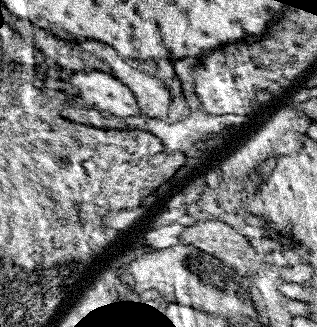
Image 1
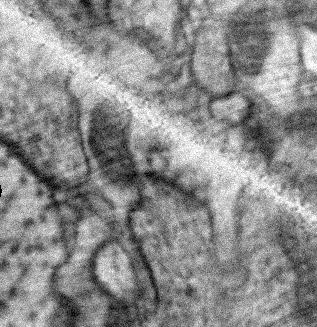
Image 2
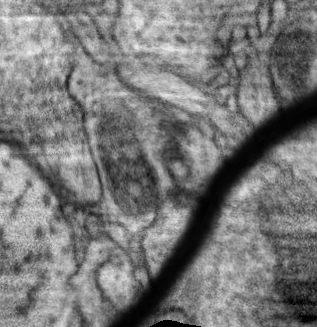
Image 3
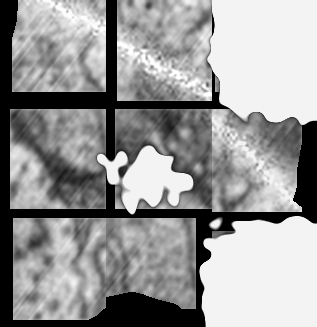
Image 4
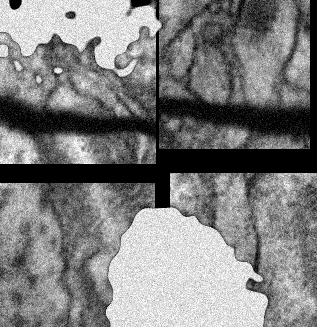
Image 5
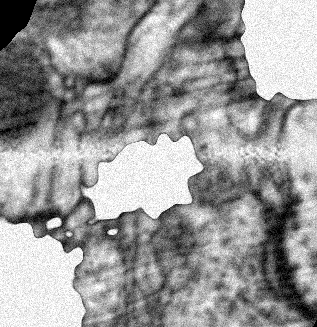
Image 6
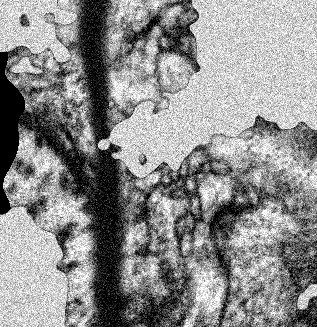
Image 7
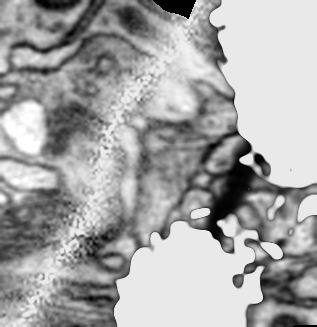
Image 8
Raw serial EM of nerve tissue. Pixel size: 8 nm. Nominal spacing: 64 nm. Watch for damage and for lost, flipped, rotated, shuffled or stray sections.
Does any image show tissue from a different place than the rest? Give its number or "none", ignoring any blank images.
8

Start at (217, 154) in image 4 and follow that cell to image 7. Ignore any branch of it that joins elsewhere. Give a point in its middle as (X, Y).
(217, 189)

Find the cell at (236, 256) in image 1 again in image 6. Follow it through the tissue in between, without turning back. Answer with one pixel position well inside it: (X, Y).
(66, 189)

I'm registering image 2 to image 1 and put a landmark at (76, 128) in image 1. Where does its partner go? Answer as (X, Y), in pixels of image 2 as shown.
(160, 287)

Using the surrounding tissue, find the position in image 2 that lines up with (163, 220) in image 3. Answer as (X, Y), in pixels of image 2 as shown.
(150, 205)

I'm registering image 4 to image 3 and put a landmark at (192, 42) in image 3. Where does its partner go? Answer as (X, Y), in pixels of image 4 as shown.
(175, 5)

